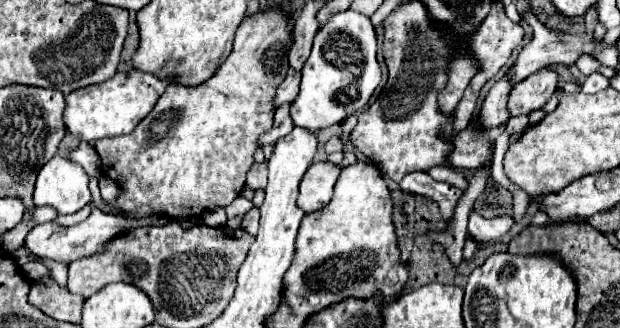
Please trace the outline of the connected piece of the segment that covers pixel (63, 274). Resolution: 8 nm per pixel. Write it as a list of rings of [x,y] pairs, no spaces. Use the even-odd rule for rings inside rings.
[[[40,258],[40,261],[50,270],[50,275],[57,284],[65,288],[68,280],[68,266],[46,258]]]

